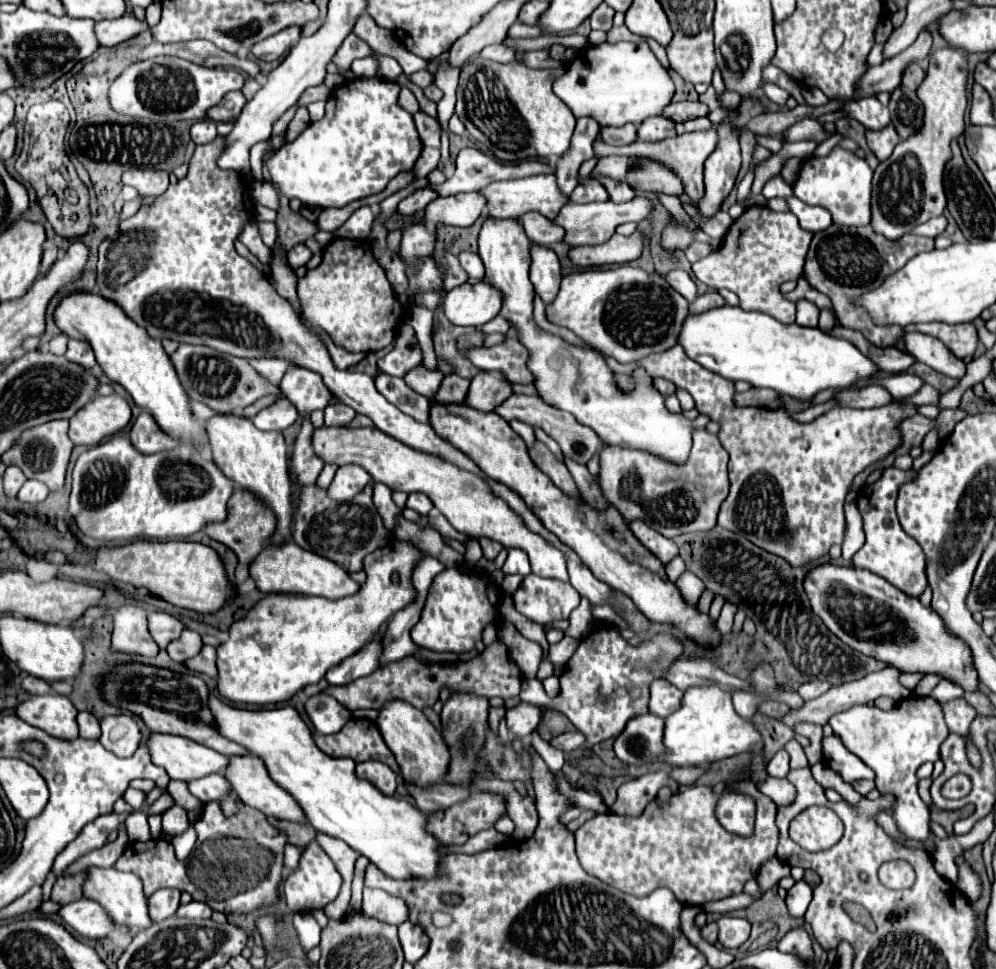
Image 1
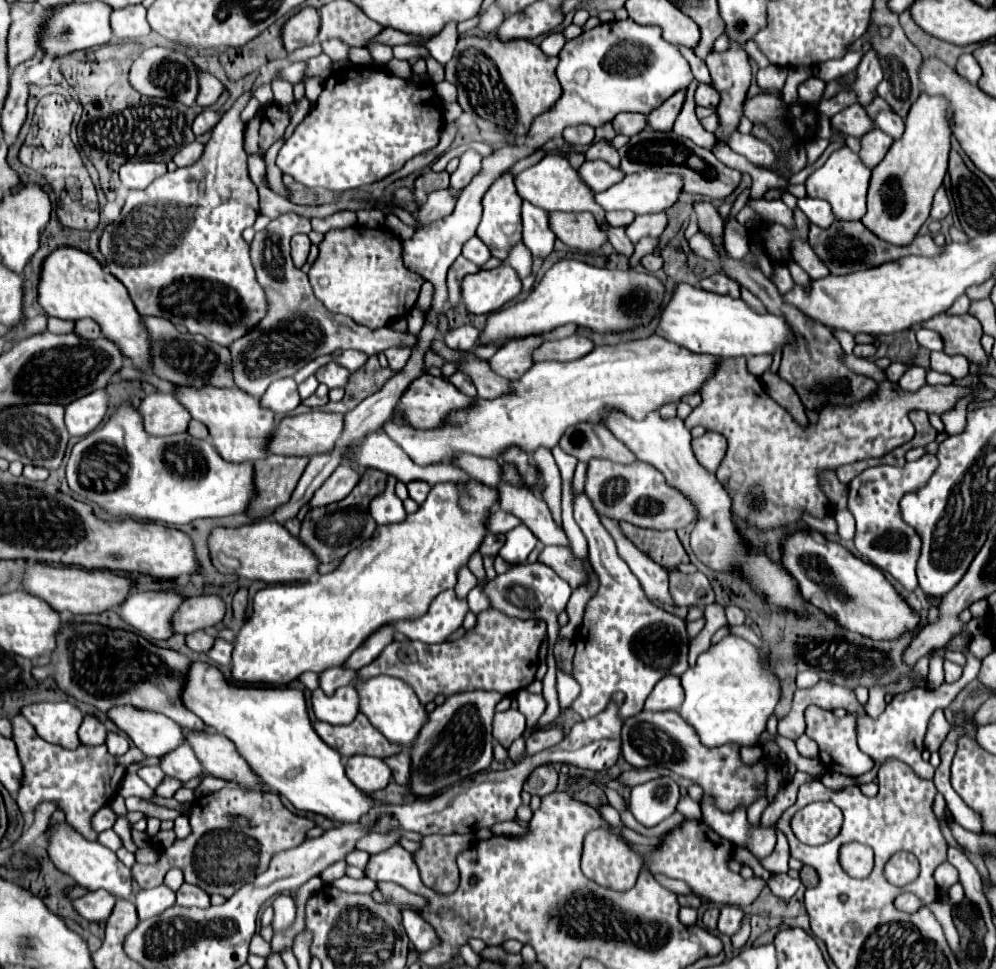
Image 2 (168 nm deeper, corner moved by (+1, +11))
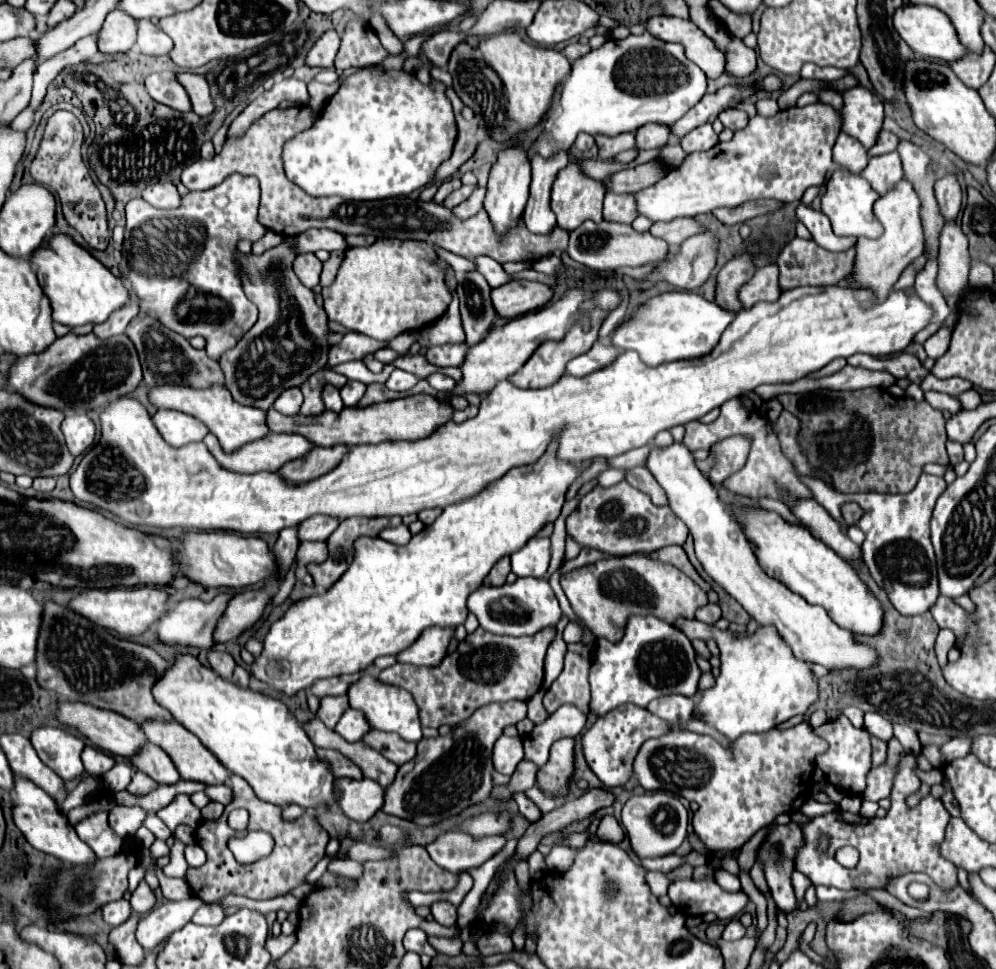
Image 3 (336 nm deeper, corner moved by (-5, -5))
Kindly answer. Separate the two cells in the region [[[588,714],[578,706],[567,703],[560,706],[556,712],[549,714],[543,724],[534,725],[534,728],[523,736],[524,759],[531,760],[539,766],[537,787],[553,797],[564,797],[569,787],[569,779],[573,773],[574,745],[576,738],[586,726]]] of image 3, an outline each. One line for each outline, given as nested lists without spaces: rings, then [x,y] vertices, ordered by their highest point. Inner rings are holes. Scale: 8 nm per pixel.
[[[567,703],[560,706],[556,712],[549,714],[543,724],[523,736],[524,759],[535,762],[539,767],[548,761],[550,747],[561,738],[576,738],[586,726],[588,714],[578,706]]]
[[[561,738],[550,747],[548,761],[539,767],[537,787],[553,797],[564,797],[574,766],[574,739]]]

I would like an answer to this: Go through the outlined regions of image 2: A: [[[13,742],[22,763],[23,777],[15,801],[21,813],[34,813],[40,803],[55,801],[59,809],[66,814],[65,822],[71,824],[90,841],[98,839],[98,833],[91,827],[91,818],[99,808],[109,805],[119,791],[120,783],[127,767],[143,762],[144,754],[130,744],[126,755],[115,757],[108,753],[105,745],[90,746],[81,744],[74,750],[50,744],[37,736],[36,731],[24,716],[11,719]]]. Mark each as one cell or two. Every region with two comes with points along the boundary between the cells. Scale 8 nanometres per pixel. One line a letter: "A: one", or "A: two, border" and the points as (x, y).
A: one

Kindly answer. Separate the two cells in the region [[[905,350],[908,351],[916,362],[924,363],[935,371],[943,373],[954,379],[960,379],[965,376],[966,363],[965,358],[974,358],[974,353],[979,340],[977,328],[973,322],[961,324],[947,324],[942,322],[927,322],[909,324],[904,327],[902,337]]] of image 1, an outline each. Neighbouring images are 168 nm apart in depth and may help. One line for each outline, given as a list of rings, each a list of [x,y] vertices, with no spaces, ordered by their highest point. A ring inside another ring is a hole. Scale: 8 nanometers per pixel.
[[[927,322],[909,324],[904,327],[904,332],[920,331],[931,335],[949,348],[952,355],[964,360],[965,358],[974,358],[974,353],[979,340],[977,328],[973,322],[961,324],[947,324],[942,322]]]
[[[920,331],[904,332],[902,339],[905,350],[916,362],[924,363],[954,379],[961,380],[965,376],[966,363],[952,355],[939,339]]]

